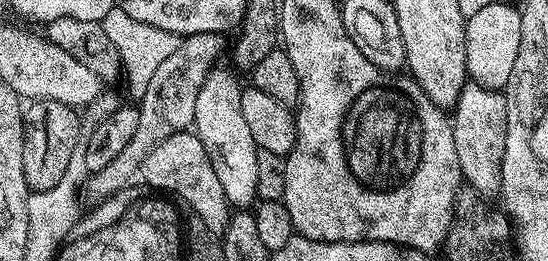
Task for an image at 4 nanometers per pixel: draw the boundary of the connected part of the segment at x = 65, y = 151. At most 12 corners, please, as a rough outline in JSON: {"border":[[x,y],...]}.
{"border":[[58,101],[24,110],[23,175],[53,191],[82,114]]}

